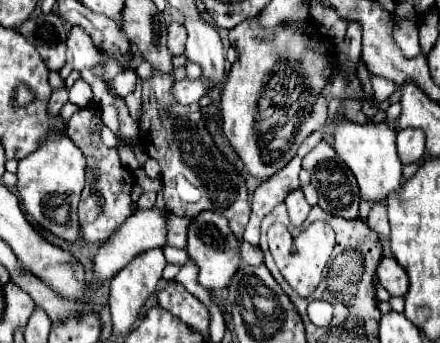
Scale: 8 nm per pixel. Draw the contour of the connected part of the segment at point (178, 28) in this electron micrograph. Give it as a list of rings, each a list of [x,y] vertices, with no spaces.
[[[173,22],[169,26],[169,34],[167,34],[167,48],[171,50],[173,56],[181,56],[185,52],[185,42],[187,42],[185,26]]]

